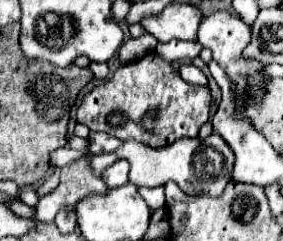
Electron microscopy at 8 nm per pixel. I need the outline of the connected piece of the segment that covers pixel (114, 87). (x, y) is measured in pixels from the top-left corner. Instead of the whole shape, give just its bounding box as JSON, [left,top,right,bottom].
[77,53,211,147]

